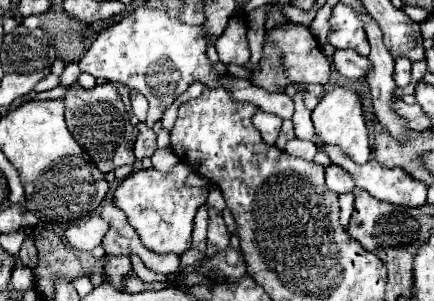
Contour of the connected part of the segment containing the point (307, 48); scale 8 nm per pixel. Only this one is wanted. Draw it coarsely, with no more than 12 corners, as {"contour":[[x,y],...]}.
{"contour":[[306,26],[266,34],[250,82],[266,92],[328,84],[330,60]]}

